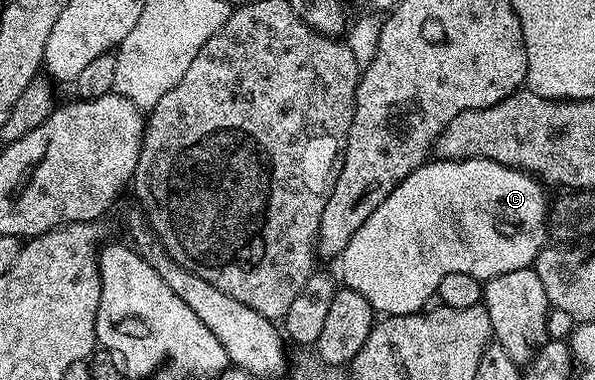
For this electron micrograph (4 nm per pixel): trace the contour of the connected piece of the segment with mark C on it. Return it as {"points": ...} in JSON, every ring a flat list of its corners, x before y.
{"points":[[474,157,464,161,428,160,421,167,414,169,387,196,385,203,381,203,381,207,377,207,377,211,373,211,373,215,369,215,369,219,365,219,365,223,361,223,361,227,357,227,357,231,353,231,353,239,349,239,345,251,337,261,340,271,343,272,342,284,346,288,357,291,357,295,364,297,376,314,400,317,426,310,429,305,427,300,438,294,439,284,441,279,445,279,445,275,473,275,473,279,485,283,497,275,505,275,505,271,517,271,534,266,535,257,545,248,546,241,543,240,549,237,549,201,547,205,546,191,548,192,544,182,540,181,538,177,532,177,531,174,525,173,521,169,511,169,507,165,489,159]]}

